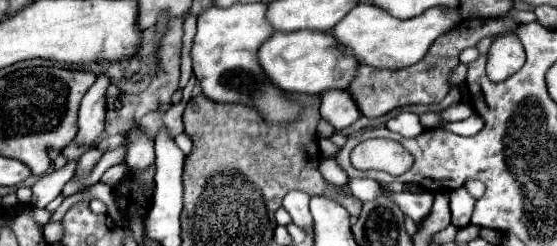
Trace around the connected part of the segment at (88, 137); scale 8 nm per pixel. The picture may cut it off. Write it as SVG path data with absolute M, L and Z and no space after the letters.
M97 75L97 81L93 89L83 97L81 109L79 109L79 131L75 137L75 143L79 147L93 147L99 135L105 127L105 89L109 85L109 79L105 75Z

